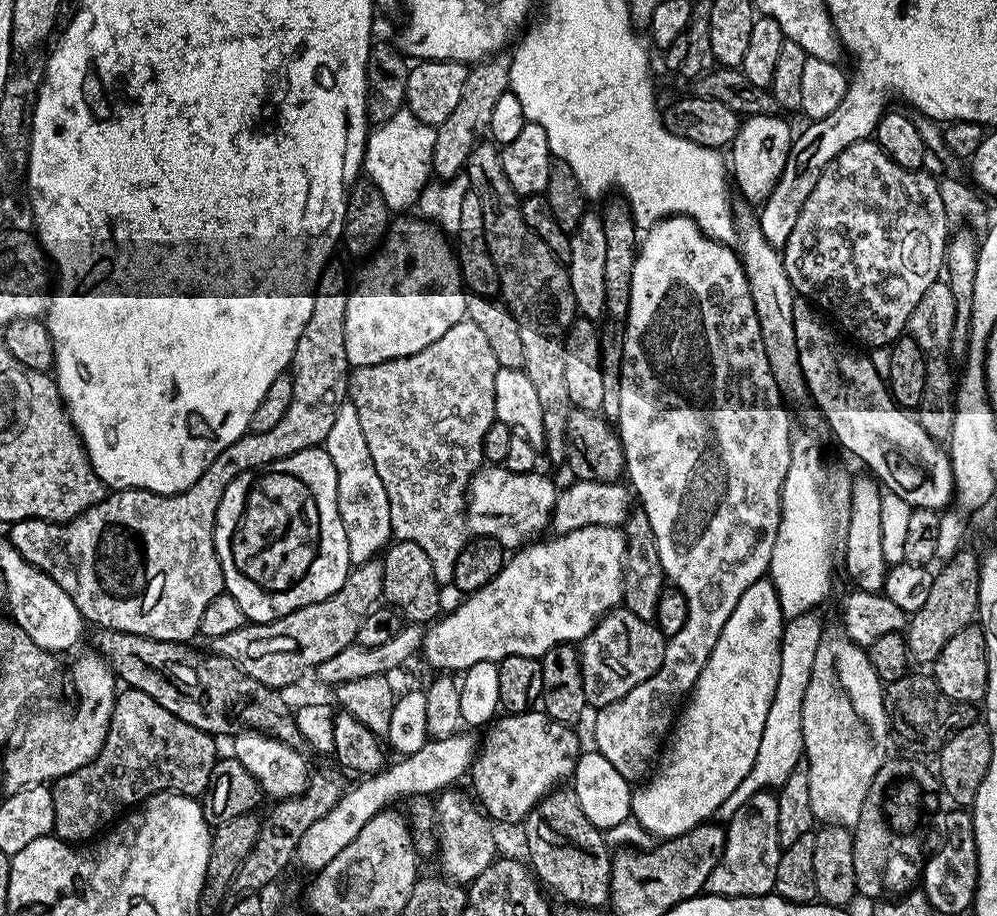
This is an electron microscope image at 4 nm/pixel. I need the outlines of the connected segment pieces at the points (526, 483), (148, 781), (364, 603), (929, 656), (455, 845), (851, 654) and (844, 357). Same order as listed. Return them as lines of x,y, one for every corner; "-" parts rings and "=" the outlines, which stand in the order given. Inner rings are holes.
484,466
472,478
466,497
466,519
469,533
478,536
492,536
506,550
516,550
525,542
531,541
535,532
549,527
552,511
556,509
558,488
555,488
539,471
514,474
503,466
=
125,687
117,695
106,742
99,754
92,763
57,778
51,785
54,806
52,826
55,835
65,842
91,841
97,835
96,828
103,829
117,819
116,811
119,808
128,810
139,806
159,792
177,792
193,798
203,797
218,759
216,744
217,741
210,733
190,726
190,722
182,722
182,718
170,714
166,706
158,706
158,702
150,698
150,694
142,694
142,690
137,688
=
379,559
355,565
349,571
346,582
330,598
302,606
269,624
245,622
233,633
222,634
222,638
211,641
211,651
217,656
236,661
250,678
258,678
258,682
266,686
284,690
307,668
308,671
315,670
322,662
326,662
326,658
334,658
334,654
342,654
346,646
356,643
359,626
369,612
377,607
384,591
383,569
384,565
=
961,550
956,556
943,561
941,572
937,571
926,602
911,613
906,624
908,654
913,661
920,664
935,665
942,646
958,634
966,625
977,619
980,607
980,562
981,557
972,552
=
445,790
439,793
435,801
438,861
444,867
442,872
445,877
467,886
478,878
478,874
482,874
482,870
486,870
486,866
490,866
497,859
498,852
489,817
471,799
468,801
462,793
456,791
=
843,634
825,635
816,647
810,686
802,698
803,759
810,778
813,817
853,829
870,782
889,759
890,717
886,684
878,678
867,651
=
803,298
793,299
794,306
794,338
798,342
798,362
802,366
802,374
804,380
808,383
808,396
810,400
816,403
818,411
824,415
824,420
828,423
828,428
832,431
832,436
853,456
856,460
861,460
865,464
867,471
875,476
880,481
881,485
887,491
898,494
898,498
902,498
902,502
906,502
911,508
934,508
937,510
944,510
953,503
953,488
955,486
954,478
952,477
951,458
946,451
945,445
941,441
930,438
930,434
926,434
926,430
922,430
920,421
916,419
915,415
909,414
905,409
901,408
895,400
892,399
891,392
888,391
888,385
885,377
882,375
881,369
874,366
872,356
866,354
863,356
860,352
855,352
852,348
847,348
826,325
823,324
821,313
809,301

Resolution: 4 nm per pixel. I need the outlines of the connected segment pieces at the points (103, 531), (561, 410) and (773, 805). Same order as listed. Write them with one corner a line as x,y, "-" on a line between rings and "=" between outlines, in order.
330,262
324,267
316,283
314,310
310,310
310,322
306,322
306,326
298,338
298,346
294,350
290,365
290,375
294,382
294,396
290,402
290,410
286,410
282,422
278,422
278,426
274,426
274,430
248,432
238,437
230,446
226,446
226,450
222,450
222,454
218,454
218,458
214,458
214,462
210,462
210,466
206,466
202,478
198,478
198,482
194,482
194,486
190,486
185,492
175,492
173,496
162,496
158,492
148,492
145,488
120,488
115,490
116,492
109,491
103,500
98,501
94,506
90,506
81,516
76,516
72,520
63,522
18,520
9,527
12,529
9,530
8,536
6,536
7,543
13,544
18,550
18,554
22,554
22,558
26,558
26,562
30,562
35,568
42,570
50,578
54,578
54,582
58,582
58,586
62,586
62,590
66,590
66,594
70,594
74,606
78,606
80,615
84,617
89,625
96,624
97,629
109,628
110,630
154,638
155,640
174,640
177,642
191,641
191,636
195,637
199,633
202,614
205,613
206,606
210,606
210,602
214,602
214,598
224,592
224,575
220,569
218,554
214,546
214,522
218,514
218,502
222,502
222,494
226,494
226,486
230,486
230,482
234,482
234,478
238,478
238,474
254,472
257,468
263,468
265,464
273,464
275,460
281,460
295,452
323,445
324,439
330,434
330,426
334,426
334,418
338,414
338,410
349,399
350,365
346,358
344,327
346,326
346,302
350,291
350,280
348,284
348,276
344,273
343,266
336,263
=
481,142
470,154
466,165
466,177
482,202
482,218
486,230
486,242
498,266
500,296
514,314
518,330
522,333
522,346
526,349
523,372
530,378
542,410
544,431
543,451
558,466
564,464
566,450
566,418
572,409
570,393
566,391
566,358
564,337
578,319
574,294
570,290
568,269
555,254
526,226
520,209
521,197
516,195
506,170
502,170
500,148
492,142
=
767,790
754,794
748,802
739,806
732,820
726,824
724,833
724,853
720,861
713,866
706,885
713,896
767,896
776,887
778,858
782,849
778,838
778,798
776,792

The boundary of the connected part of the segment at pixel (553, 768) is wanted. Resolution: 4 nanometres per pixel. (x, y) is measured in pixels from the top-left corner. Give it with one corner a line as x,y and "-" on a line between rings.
529,710
501,715
488,730
488,737
484,744
482,740
482,747
477,751
470,769
470,780
472,776
472,784
476,787
475,799
493,821
501,820
504,824
519,825
527,820
530,810
542,797
547,796
557,785
567,781
575,773
576,761
582,751
580,740
576,737
577,729
555,721
543,710

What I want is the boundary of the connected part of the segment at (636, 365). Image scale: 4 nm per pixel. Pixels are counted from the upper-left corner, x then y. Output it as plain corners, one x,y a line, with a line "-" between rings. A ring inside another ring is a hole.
668,216
657,221
652,228
643,233
632,271
630,306
628,319
622,328
622,339
624,361
620,367
618,435
624,447
626,480
631,491
638,497
639,507
646,514
646,518
650,518
650,530
656,539
658,558
667,583
681,592
686,598
688,607
686,626
682,626
678,634
667,637
666,654
662,658
662,666
658,666
658,670
650,678
646,678
646,682
634,686
630,694
626,694
609,708
601,708
595,713
596,725
592,728
592,736
596,739
595,751
602,753
614,766
614,770
622,775
622,778
626,778
629,782
636,782
644,778
642,776
647,772
651,762
653,765
653,762
661,755
674,727
674,721
677,719
678,709
696,685
698,674
702,674
722,634
722,626
726,626
726,618
730,618
734,606
738,606
738,598
742,598
742,594
746,594
746,590
750,590
754,582
765,579
768,563
774,550
774,538
778,538
780,491
786,474
790,470
794,429
788,421
787,410
780,405
782,397
774,382
770,362
766,358
766,350
758,326
758,314
752,301
752,293
748,289
748,276
744,273
744,266
740,262
739,255
729,245
720,244
708,237
690,217

